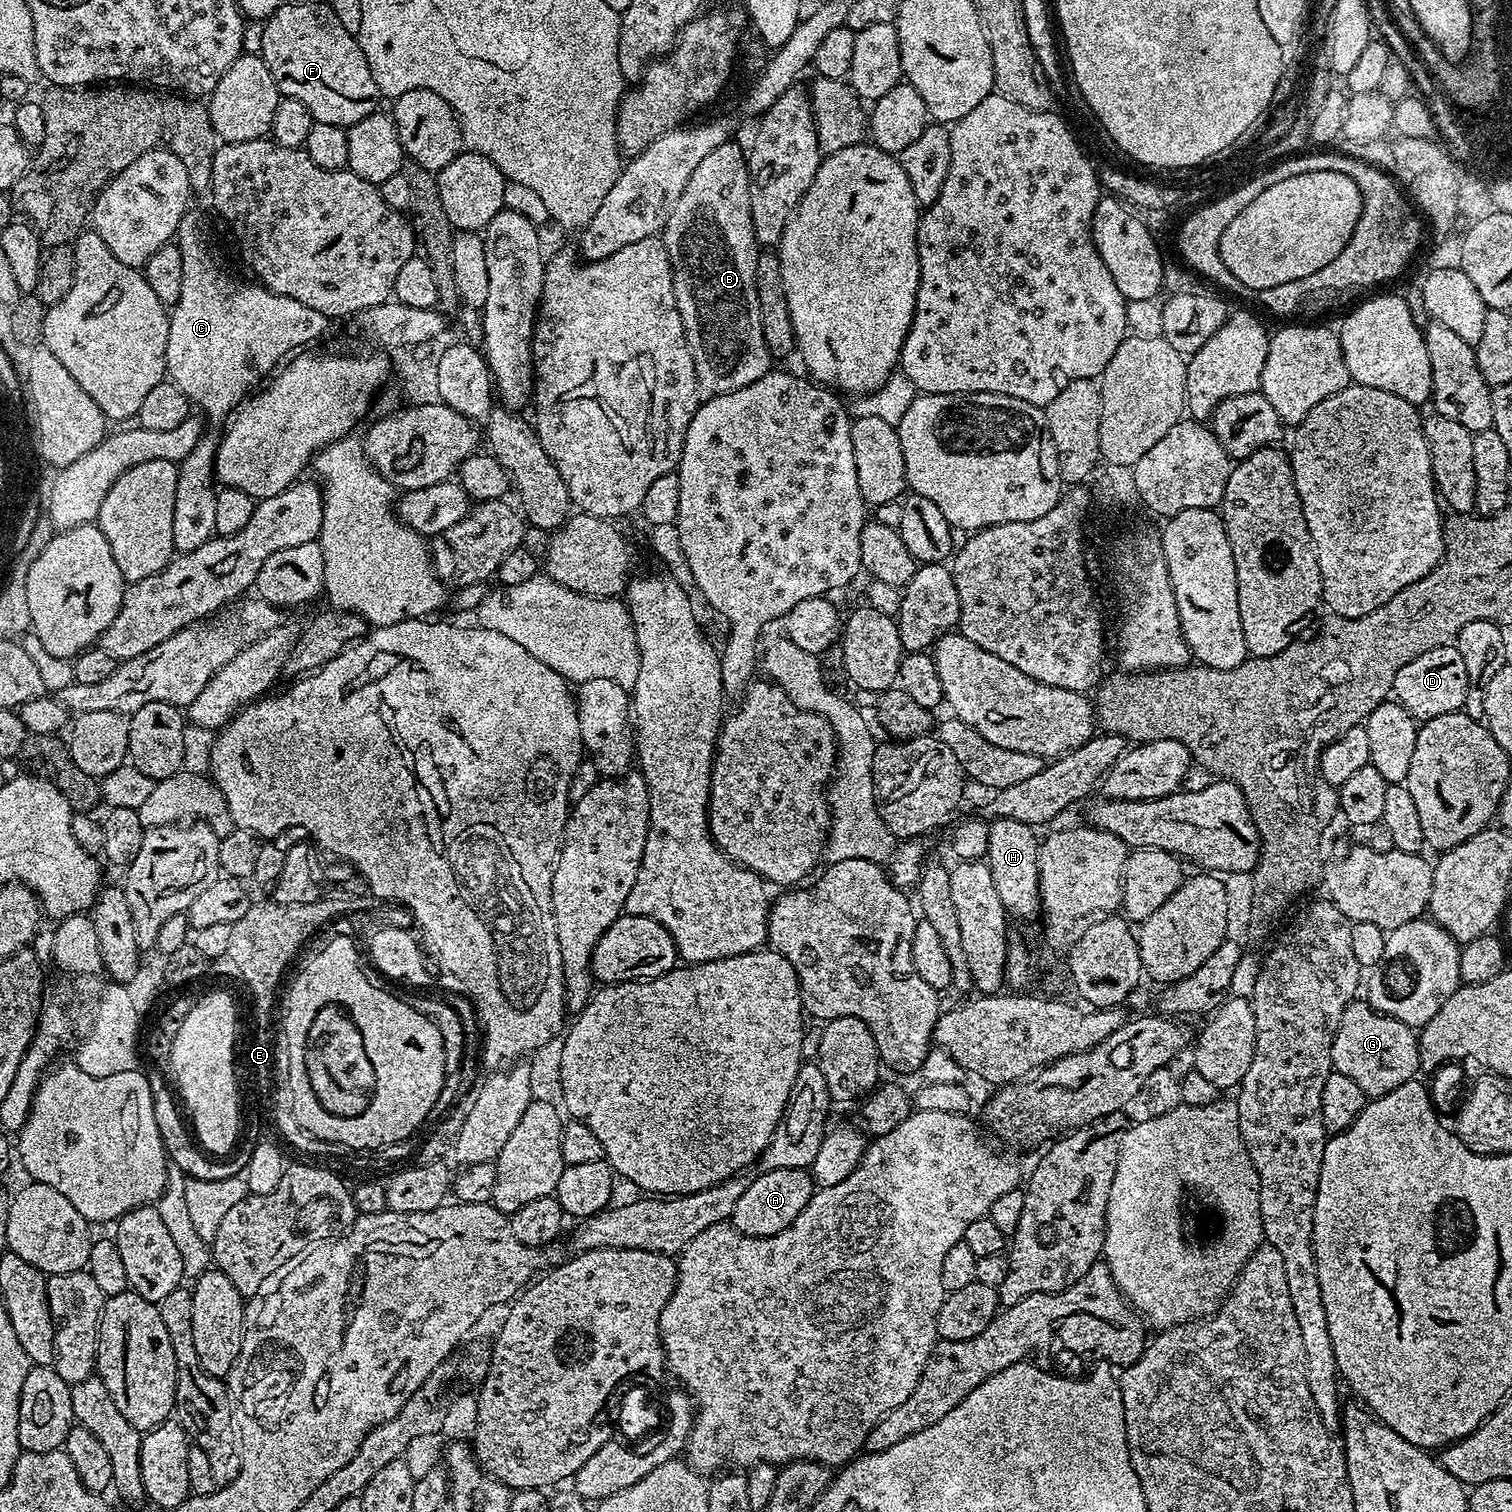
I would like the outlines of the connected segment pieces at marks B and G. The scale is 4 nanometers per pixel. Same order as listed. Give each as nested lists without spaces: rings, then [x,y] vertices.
[[[736,142],[723,144],[694,166],[682,198],[674,202],[674,210],[670,210],[670,218],[664,223],[662,239],[672,267],[674,302],[694,358],[696,388],[701,397],[742,390],[773,371],[774,357],[766,346],[766,338],[762,338],[762,314],[758,310],[758,290],[754,290],[758,245],[750,214],[748,158],[743,147],[740,149]]]
[[[1357,998],[1342,1014],[1342,1022],[1338,1022],[1332,1047],[1332,1067],[1358,1082],[1365,1097],[1390,1094],[1390,1090],[1398,1090],[1398,1086],[1417,1079],[1421,1071],[1417,1029],[1375,1012],[1367,1002]]]

